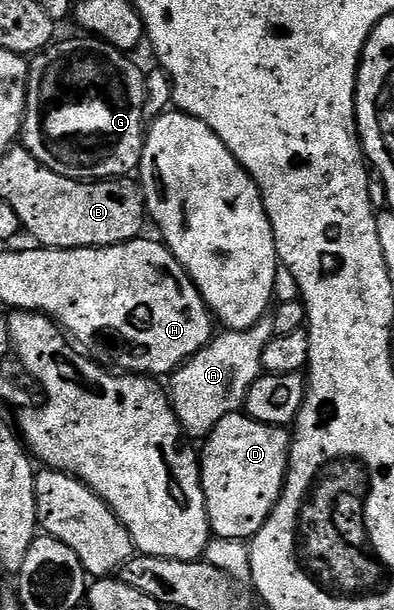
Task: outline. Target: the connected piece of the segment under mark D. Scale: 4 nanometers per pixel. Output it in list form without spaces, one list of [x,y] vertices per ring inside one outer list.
[[[244,411],[233,412],[227,418],[223,418],[223,422],[219,422],[208,436],[204,437],[202,447],[199,452],[199,463],[201,465],[201,485],[203,486],[203,494],[205,495],[205,505],[207,506],[207,514],[209,515],[209,526],[212,535],[219,540],[243,540],[246,542],[252,541],[256,536],[257,531],[261,529],[267,522],[267,518],[273,513],[273,507],[277,505],[277,499],[281,497],[281,490],[285,487],[285,473],[289,471],[289,445],[291,436],[284,427],[275,424],[264,424],[263,422],[255,422],[246,416]]]

